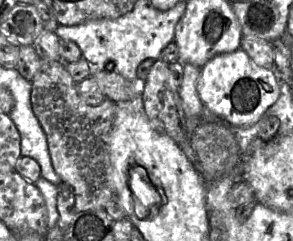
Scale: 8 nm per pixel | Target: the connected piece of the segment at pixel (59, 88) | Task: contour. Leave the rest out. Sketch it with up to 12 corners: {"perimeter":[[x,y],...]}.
{"perimeter":[[41,60],[31,103],[54,170],[89,208],[115,197],[117,102],[85,103],[64,62]]}

